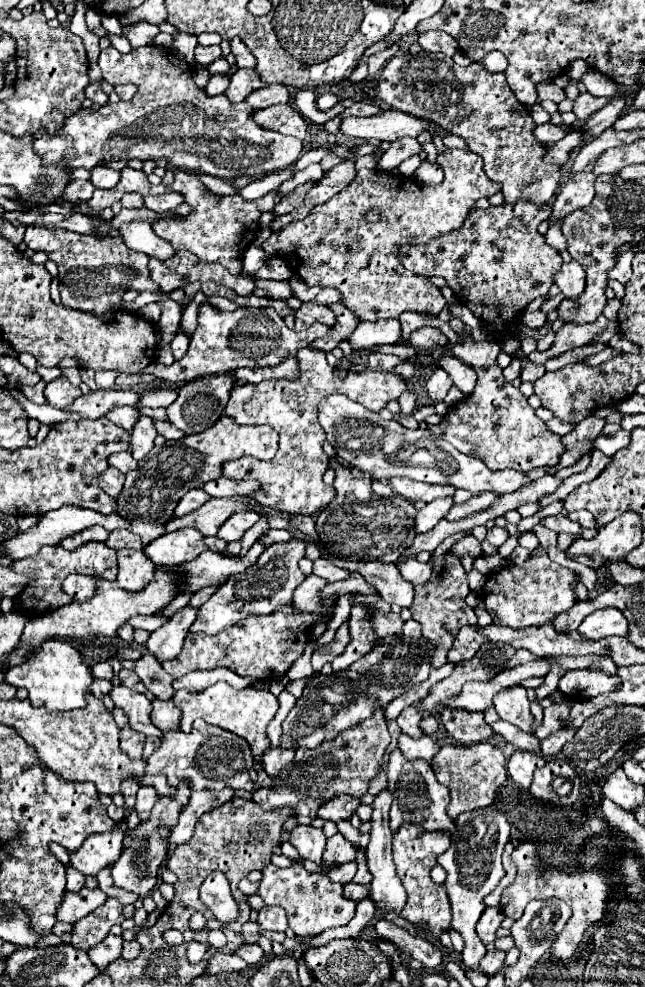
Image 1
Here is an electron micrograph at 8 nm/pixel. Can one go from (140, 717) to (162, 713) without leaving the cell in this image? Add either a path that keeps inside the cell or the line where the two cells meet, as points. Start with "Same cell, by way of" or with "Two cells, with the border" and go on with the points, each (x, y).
Two cells, with the border (152, 702), (153, 710), (151, 712), (151, 722), (153, 722), (153, 724), (157, 726), (157, 728), (159, 728), (161, 732), (164, 733)

